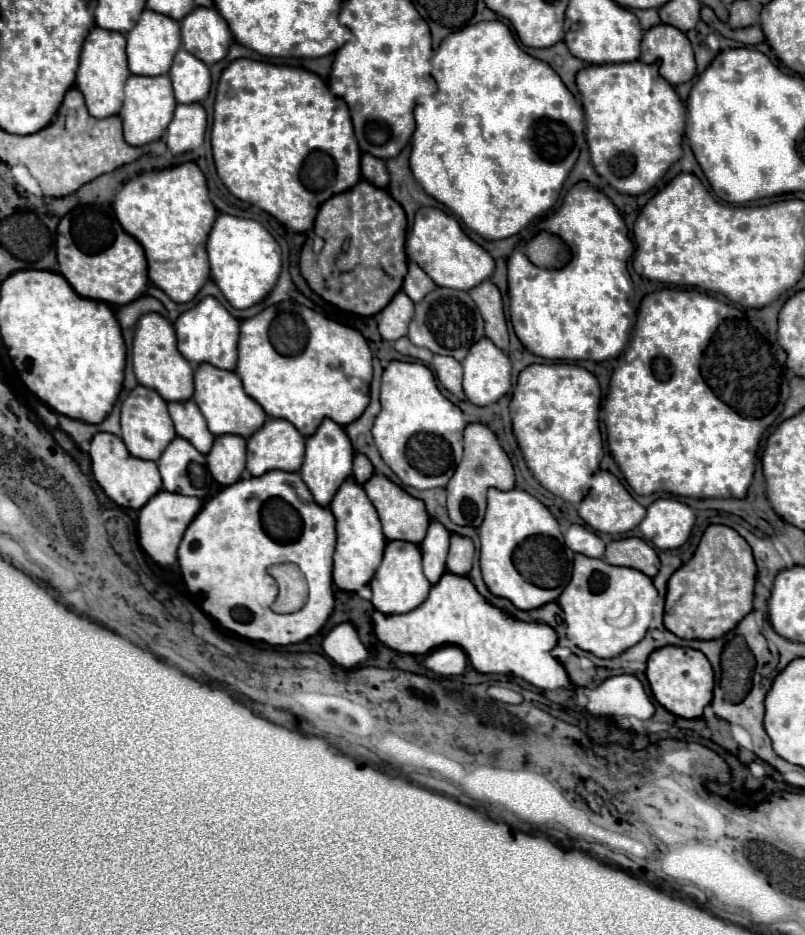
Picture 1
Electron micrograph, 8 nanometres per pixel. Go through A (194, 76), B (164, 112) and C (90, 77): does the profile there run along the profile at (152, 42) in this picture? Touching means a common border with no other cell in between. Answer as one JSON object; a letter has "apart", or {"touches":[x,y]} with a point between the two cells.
{"A":{"touches":[172,60]},"B":{"touches":[148,75]},"C":{"touches":[126,55]}}

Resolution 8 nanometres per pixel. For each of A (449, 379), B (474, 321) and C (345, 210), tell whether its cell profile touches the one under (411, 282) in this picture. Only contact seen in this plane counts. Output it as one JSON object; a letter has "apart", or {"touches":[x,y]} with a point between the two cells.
{"A":"apart","B":{"touches":[426,294]},"C":{"touches":[405,274]}}

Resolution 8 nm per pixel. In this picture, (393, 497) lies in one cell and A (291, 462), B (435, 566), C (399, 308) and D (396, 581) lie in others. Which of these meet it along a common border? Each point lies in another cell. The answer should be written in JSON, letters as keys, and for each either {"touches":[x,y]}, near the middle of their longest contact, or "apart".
{"A":"apart","B":{"touches":[425,534]},"C":"apart","D":{"touches":[404,541]}}

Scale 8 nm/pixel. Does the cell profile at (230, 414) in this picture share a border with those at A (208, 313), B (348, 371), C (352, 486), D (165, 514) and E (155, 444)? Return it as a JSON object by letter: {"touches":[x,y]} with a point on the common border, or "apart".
{"A":{"touches":[215,366]},"B":{"touches":[248,394]},"C":"apart","D":"apart","E":"apart"}

